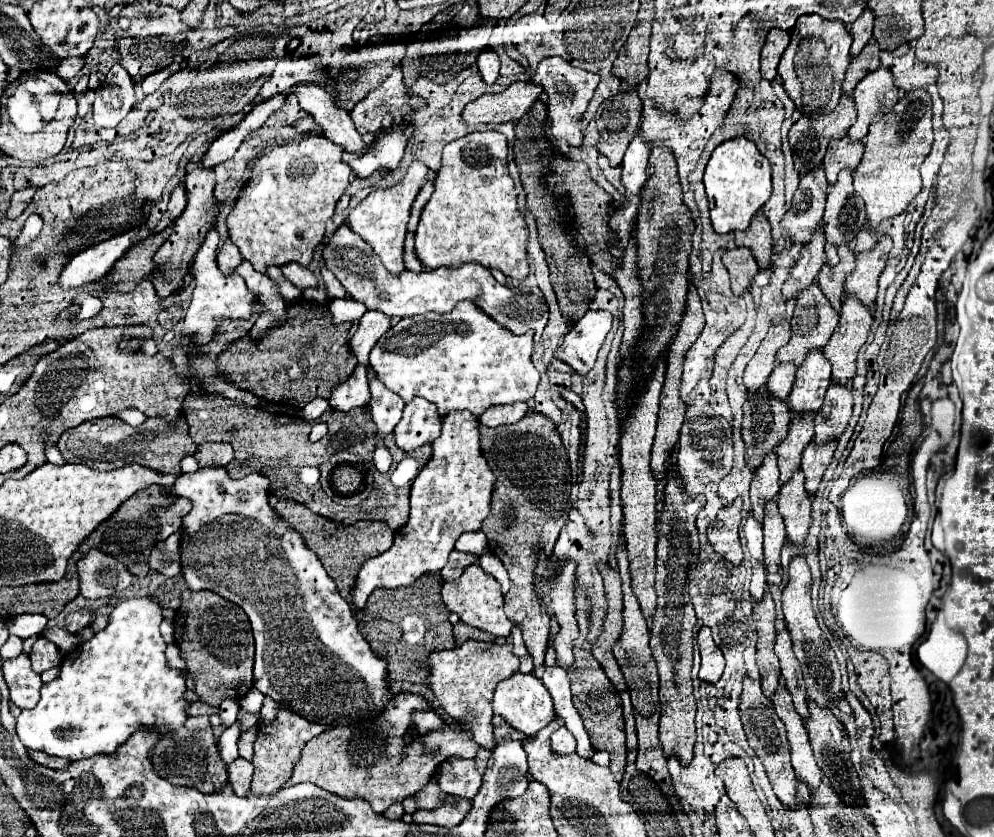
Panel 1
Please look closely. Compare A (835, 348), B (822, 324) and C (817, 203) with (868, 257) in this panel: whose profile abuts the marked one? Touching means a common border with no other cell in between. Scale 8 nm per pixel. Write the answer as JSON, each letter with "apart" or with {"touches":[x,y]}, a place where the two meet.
{"A":{"touches":[859,300]},"B":"apart","C":"apart"}

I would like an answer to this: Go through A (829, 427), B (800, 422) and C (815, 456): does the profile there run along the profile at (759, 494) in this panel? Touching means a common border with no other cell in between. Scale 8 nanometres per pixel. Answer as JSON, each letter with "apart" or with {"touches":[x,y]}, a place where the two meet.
{"A":"apart","B":{"touches":[777,466]},"C":"apart"}

